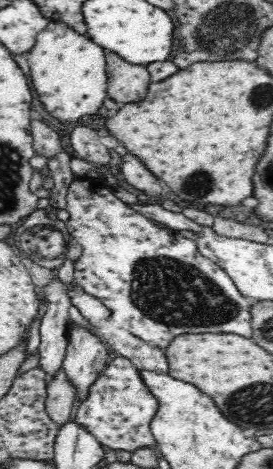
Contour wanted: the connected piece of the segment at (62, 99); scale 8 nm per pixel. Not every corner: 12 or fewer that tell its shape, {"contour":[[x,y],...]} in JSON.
{"contour":[[53,21],[26,53],[49,116],[75,123],[105,101],[105,51]]}

